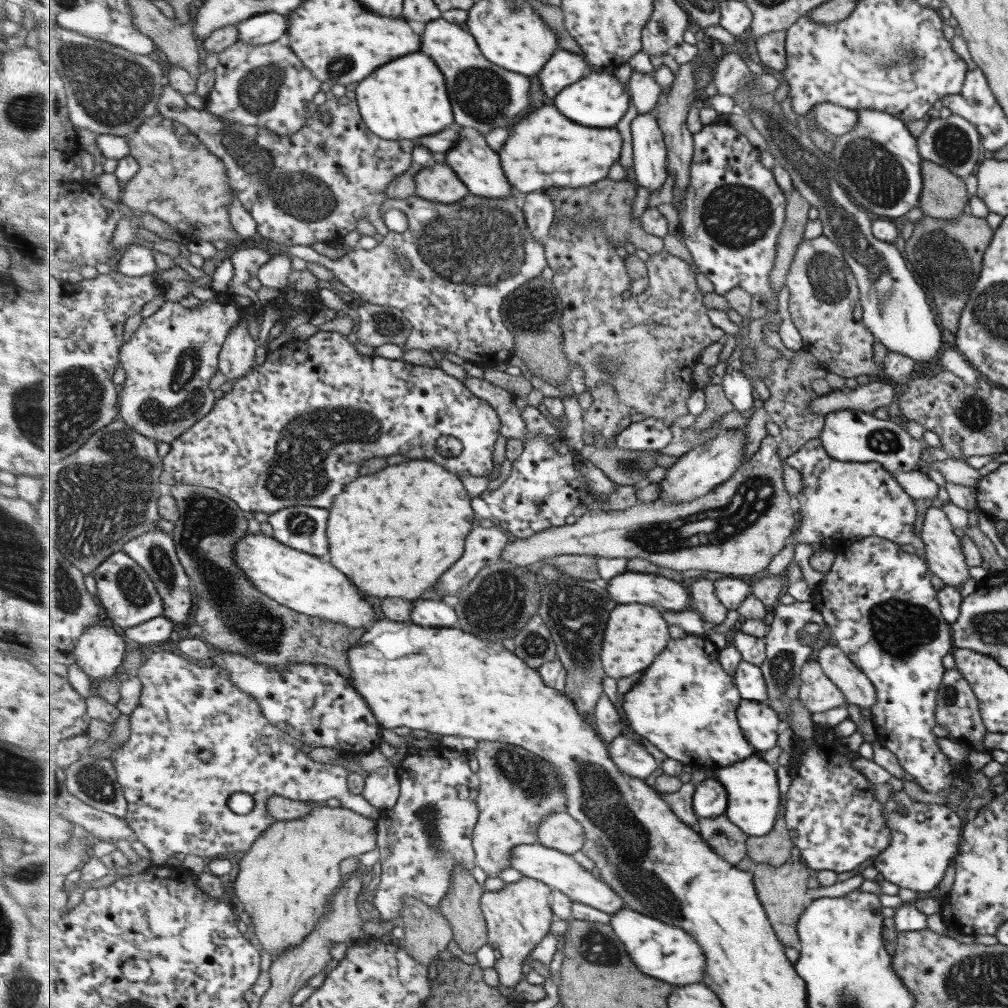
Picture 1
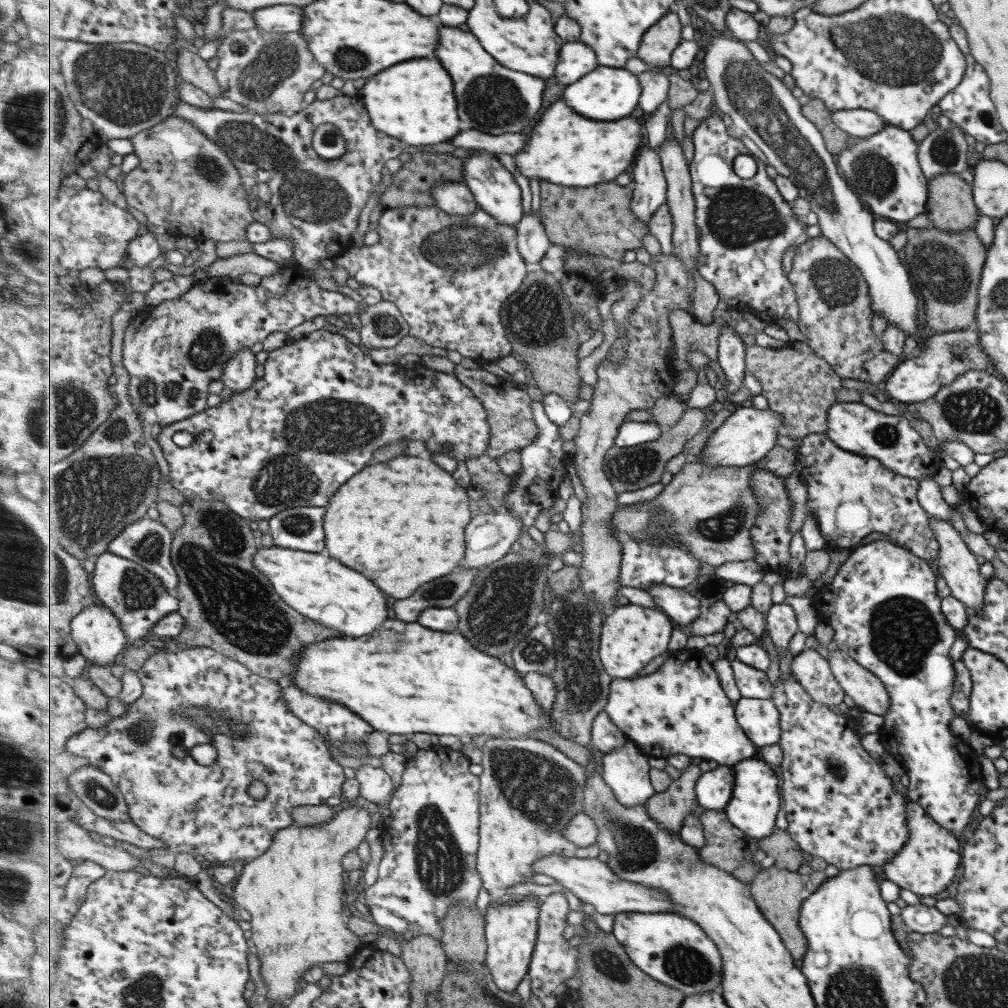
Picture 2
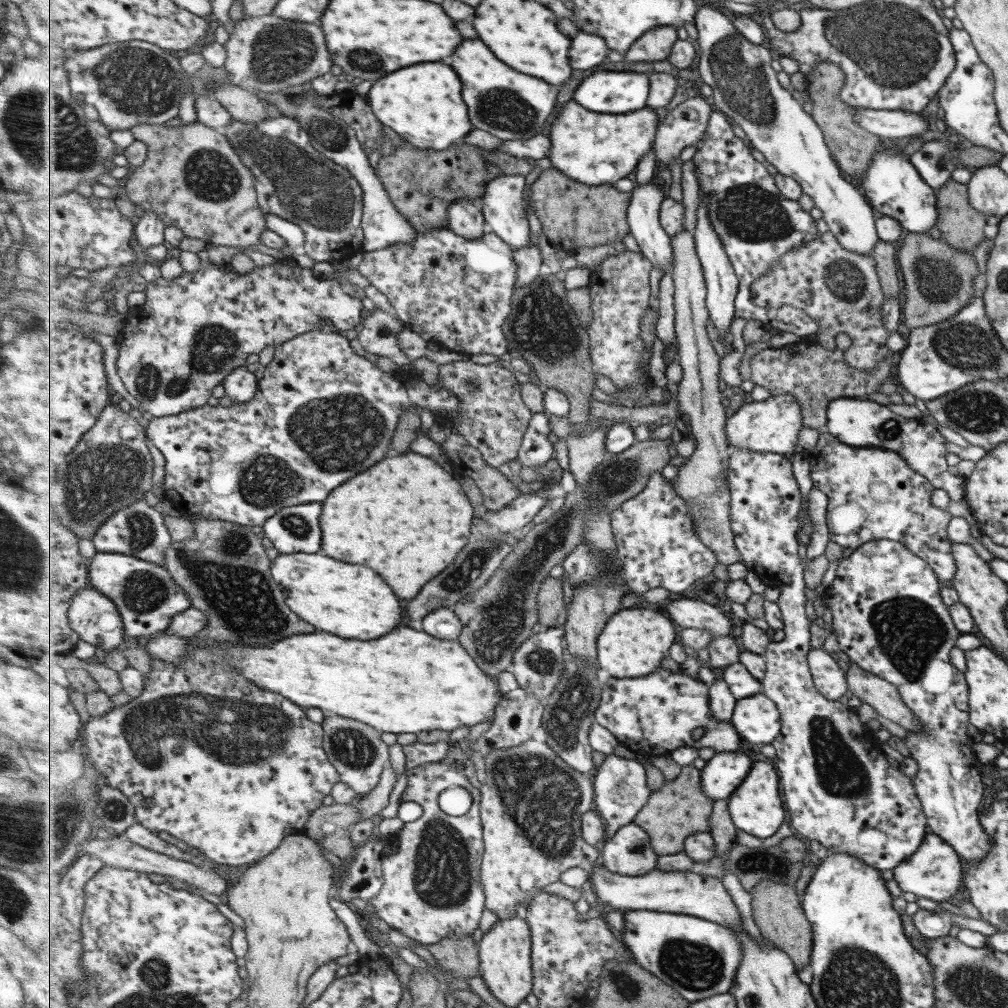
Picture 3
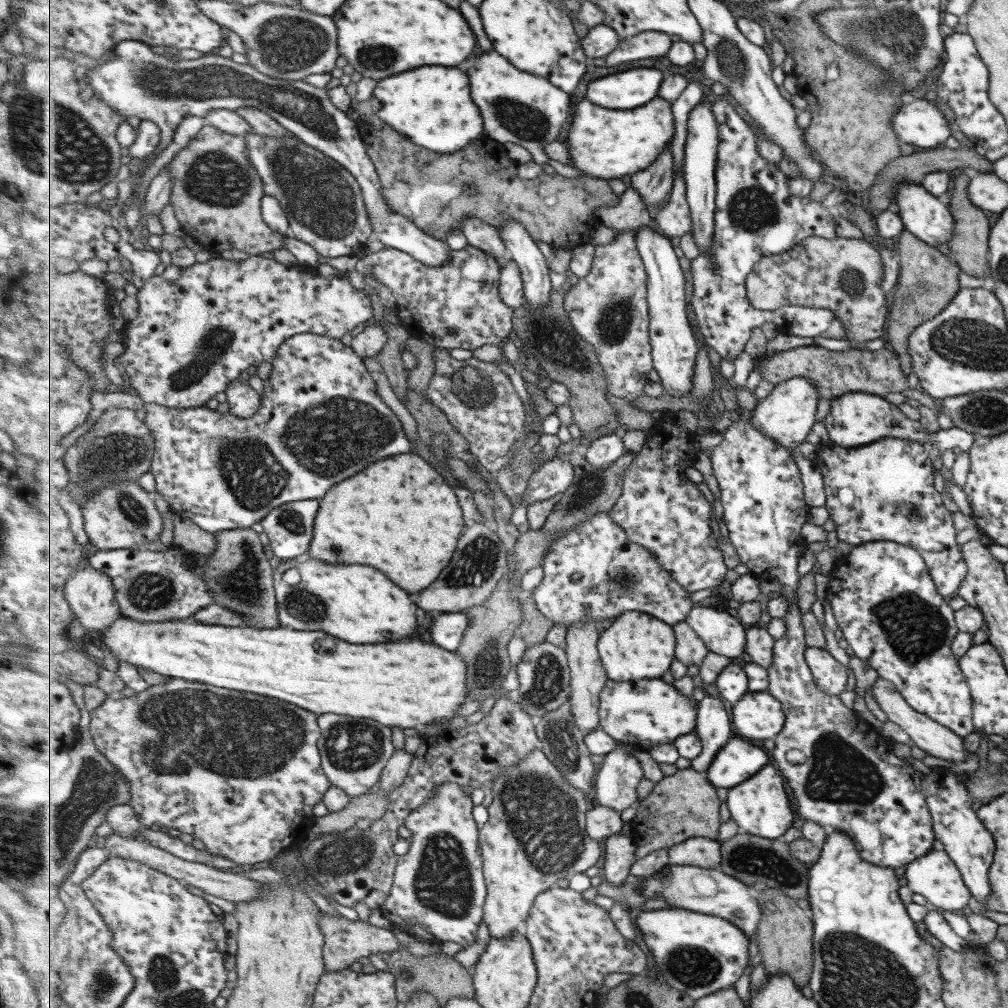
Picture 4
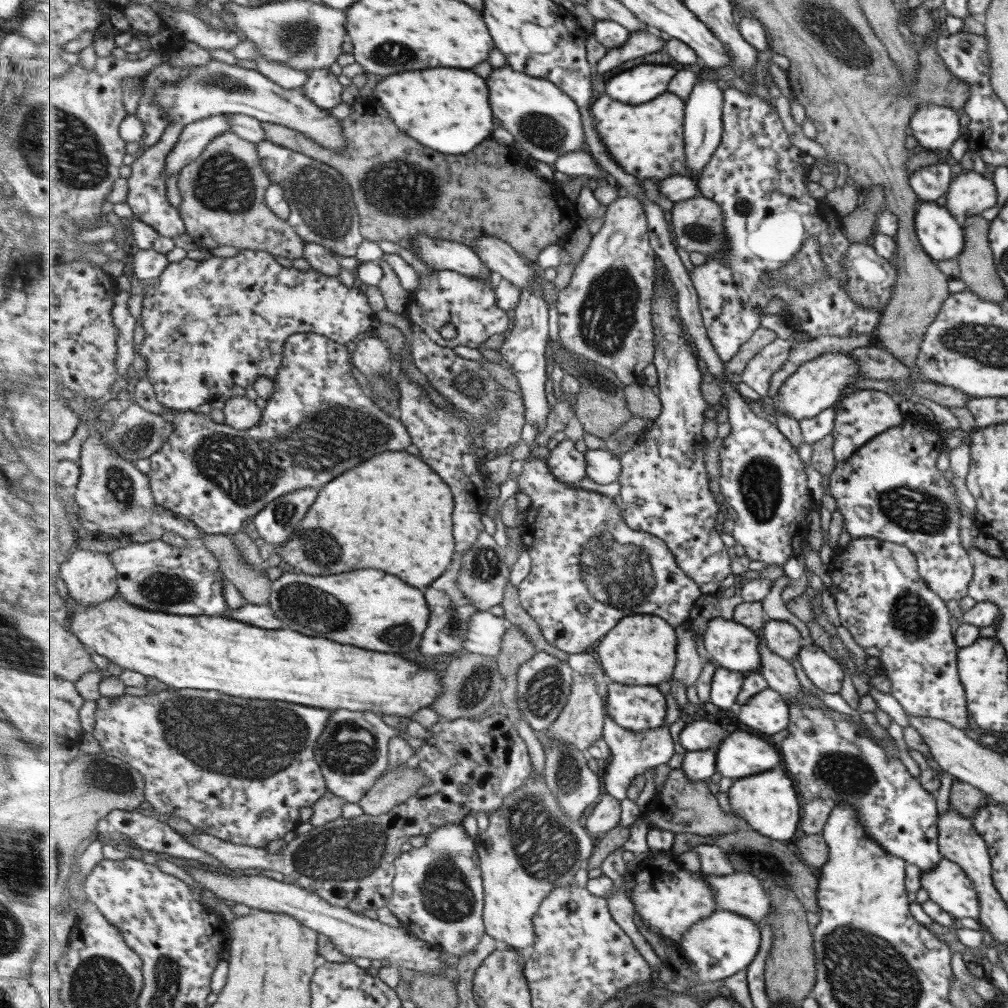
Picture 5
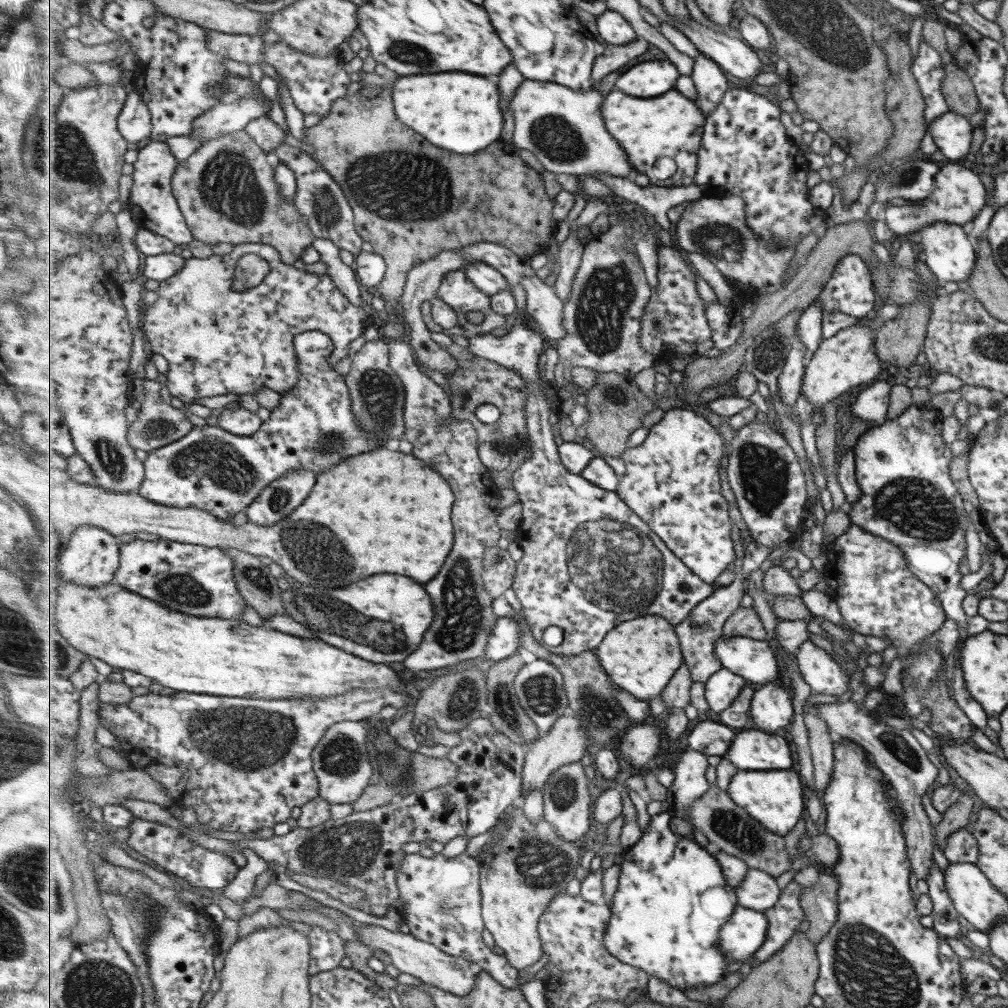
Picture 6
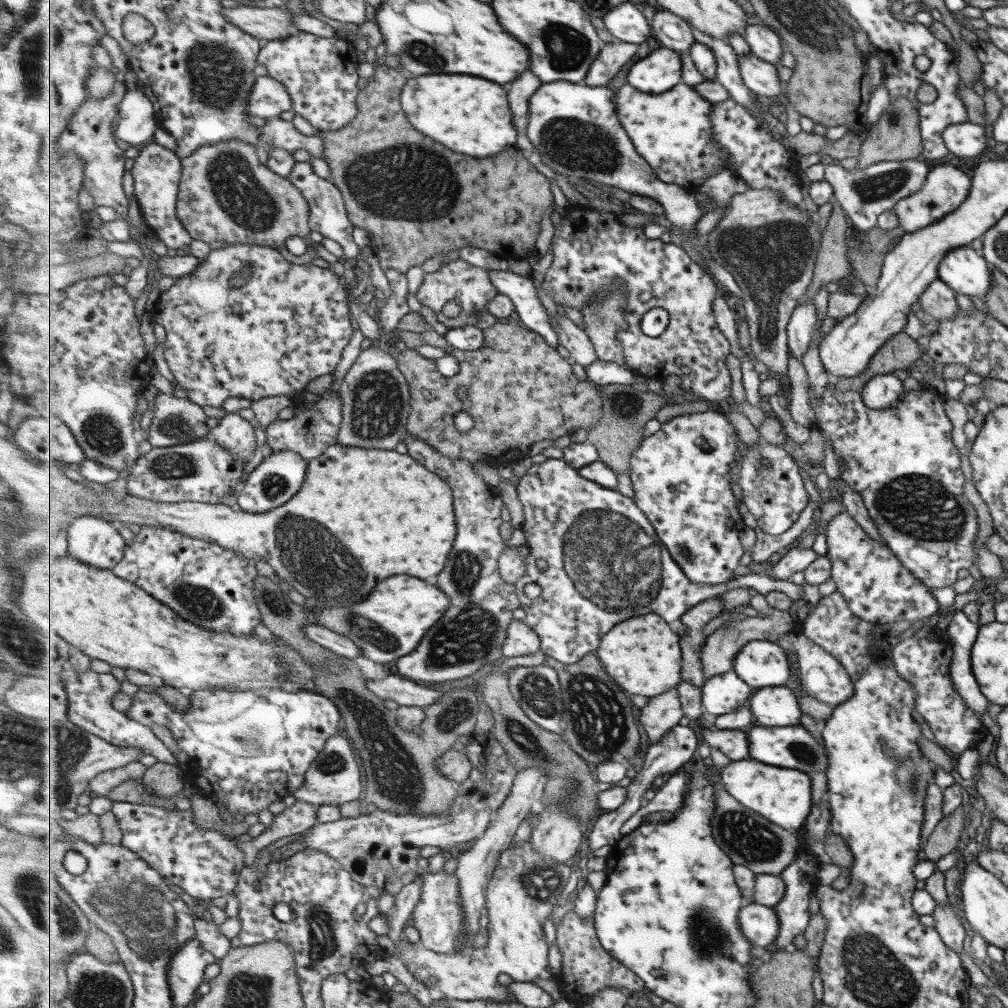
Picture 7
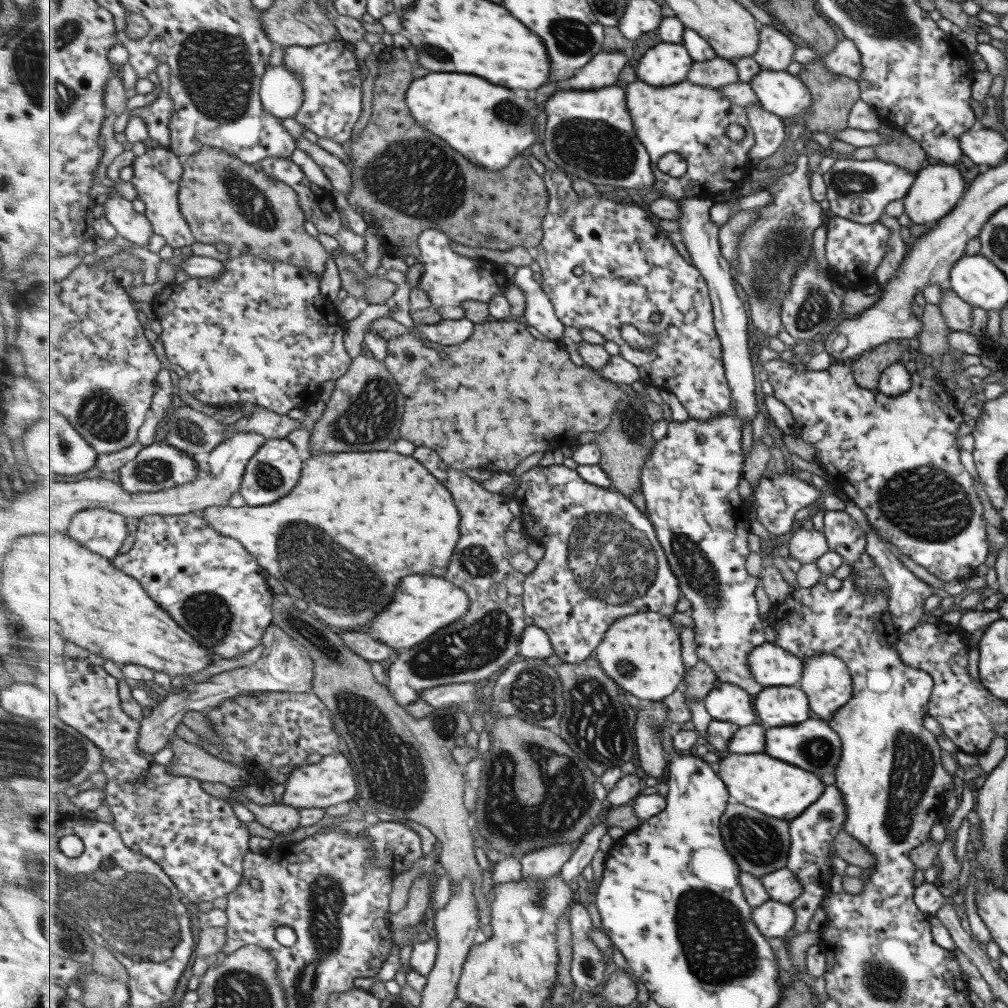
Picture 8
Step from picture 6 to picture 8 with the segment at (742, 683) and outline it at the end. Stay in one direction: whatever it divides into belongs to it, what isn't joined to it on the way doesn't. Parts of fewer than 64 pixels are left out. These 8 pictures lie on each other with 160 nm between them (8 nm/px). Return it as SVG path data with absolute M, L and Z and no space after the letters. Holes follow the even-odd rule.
M717 683L703 702L715 720L737 724L740 728L759 723L753 697L735 684Z

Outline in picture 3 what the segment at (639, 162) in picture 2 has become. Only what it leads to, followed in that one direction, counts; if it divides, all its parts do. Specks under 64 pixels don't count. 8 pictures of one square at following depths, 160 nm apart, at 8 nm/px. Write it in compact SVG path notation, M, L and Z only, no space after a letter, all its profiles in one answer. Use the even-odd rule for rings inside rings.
M648 182L639 185L632 191L630 209L628 210L628 222L631 232L637 243L641 245L642 254L651 260L653 268L665 273L666 270L673 270L675 266L674 244L672 237L663 229L660 211L665 200L665 194L657 182Z

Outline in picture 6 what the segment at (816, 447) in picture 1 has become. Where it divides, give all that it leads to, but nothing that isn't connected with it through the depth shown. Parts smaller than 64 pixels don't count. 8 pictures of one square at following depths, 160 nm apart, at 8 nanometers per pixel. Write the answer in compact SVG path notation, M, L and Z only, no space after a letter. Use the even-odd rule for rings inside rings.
M910 404L899 416L893 419L887 419L883 423L871 427L866 431L862 432L856 439L856 443L852 447L854 456L854 475L858 483L858 487L861 490L861 496L858 498L856 503L853 503L850 507L846 507L846 514L850 519L850 522L862 527L863 530L867 531L873 536L884 538L888 540L893 546L896 546L902 553L907 568L921 581L925 586L928 586L933 594L940 600L940 605L944 610L946 618L952 618L957 625L960 637L957 639L957 646L960 651L962 642L967 638L966 632L964 631L967 616L961 609L961 600L968 593L964 588L960 587L961 574L957 569L959 566L959 560L965 556L965 541L963 539L964 532L969 528L968 511L966 510L963 500L959 496L959 493L955 490L955 486L951 483L949 477L947 464L953 457L950 451L950 447L943 443L941 439L941 421L943 420L942 414L932 404L931 407L925 407L924 405L917 406Z

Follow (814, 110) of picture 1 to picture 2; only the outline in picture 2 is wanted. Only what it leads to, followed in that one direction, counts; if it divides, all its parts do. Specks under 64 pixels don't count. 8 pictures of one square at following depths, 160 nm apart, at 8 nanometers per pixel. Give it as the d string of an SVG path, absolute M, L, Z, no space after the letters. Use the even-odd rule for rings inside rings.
M865 109L838 110L834 112L833 119L843 132L857 137L875 134L887 123L875 112Z

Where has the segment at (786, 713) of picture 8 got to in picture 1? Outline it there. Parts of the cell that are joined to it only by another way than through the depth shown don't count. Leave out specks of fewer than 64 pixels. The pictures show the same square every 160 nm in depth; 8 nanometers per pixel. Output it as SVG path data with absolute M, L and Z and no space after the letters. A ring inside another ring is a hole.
M743 699L738 709L738 720L746 738L758 752L765 752L777 746L782 720L779 712L768 702Z

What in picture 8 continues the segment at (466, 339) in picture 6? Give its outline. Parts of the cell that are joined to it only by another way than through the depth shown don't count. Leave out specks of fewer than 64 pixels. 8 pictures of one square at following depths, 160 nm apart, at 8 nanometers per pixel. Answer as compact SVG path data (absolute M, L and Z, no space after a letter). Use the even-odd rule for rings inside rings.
M430 229L421 234L419 246L422 257L419 259L424 272L419 280L420 287L427 292L433 306L444 319L461 320L466 317L462 304L468 300L489 302L496 294L504 292L509 284L503 266L487 260L471 260L459 256L451 250L450 236L442 231Z

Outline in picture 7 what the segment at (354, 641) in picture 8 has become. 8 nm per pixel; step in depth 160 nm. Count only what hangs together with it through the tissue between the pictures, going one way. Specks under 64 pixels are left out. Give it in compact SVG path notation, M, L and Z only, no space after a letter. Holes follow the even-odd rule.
M316 621L306 626L306 635L341 657L357 658L357 656L363 656L362 650L348 636L343 636L330 628L325 628Z

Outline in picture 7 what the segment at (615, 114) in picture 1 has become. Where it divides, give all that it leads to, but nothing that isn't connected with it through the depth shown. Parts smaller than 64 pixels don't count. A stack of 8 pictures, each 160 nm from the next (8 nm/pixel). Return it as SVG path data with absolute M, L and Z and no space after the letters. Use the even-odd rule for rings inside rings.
M661 47L637 62L629 72L629 84L647 94L661 94L683 82L681 52Z

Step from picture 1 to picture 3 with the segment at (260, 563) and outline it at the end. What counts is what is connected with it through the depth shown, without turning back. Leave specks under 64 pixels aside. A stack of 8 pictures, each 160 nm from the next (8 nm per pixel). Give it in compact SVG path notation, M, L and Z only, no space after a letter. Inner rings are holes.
M279 552L273 560L271 567L275 582L282 587L286 595L287 604L295 614L303 620L310 622L313 626L321 628L321 631L333 632L343 638L357 638L357 640L373 640L389 634L397 624L403 614L399 598L393 594L391 586L369 566L359 566L359 564L347 564L339 562L329 556L321 554L285 554Z

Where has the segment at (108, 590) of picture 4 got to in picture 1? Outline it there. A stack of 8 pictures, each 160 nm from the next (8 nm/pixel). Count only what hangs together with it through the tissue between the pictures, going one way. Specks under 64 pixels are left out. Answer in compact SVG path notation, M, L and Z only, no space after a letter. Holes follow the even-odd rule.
M105 618L102 624L96 624L83 633L70 658L89 675L93 683L109 681L111 676L117 676L117 668L123 664L129 651L123 637Z

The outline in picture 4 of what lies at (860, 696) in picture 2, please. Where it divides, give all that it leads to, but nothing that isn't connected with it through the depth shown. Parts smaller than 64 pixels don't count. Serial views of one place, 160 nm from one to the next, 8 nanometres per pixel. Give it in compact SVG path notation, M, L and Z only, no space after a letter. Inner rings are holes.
M877 678L875 682L871 684L870 688L873 700L877 703L877 706L885 713L889 722L899 726L899 728L907 734L912 742L912 746L921 749L928 756L948 760L955 764L967 758L968 753L963 749L963 740L961 738L958 738L946 726L938 724L927 716L912 710L889 682Z

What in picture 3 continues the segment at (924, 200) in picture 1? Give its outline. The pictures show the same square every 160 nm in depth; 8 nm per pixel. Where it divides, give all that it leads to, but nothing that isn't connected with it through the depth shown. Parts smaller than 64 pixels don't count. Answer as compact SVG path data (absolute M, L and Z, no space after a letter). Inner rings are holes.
M950 178L935 191L935 197L939 212L935 227L941 239L958 251L971 252L983 241L987 217L969 205L966 184Z

